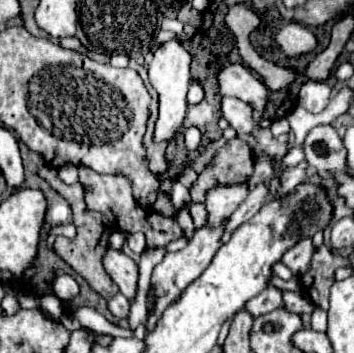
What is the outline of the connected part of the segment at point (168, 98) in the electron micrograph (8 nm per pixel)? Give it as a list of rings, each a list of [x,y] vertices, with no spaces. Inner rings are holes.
[[[172,38],[172,40],[158,46],[152,62],[148,64],[150,84],[154,86],[154,90],[160,96],[160,116],[158,116],[156,132],[154,132],[154,138],[158,142],[160,140],[172,140],[174,134],[182,132],[182,120],[186,118],[186,108],[188,108],[186,94],[188,94],[190,80],[192,80],[190,78],[190,62],[192,62],[190,52],[182,46],[182,42],[178,38]]]

